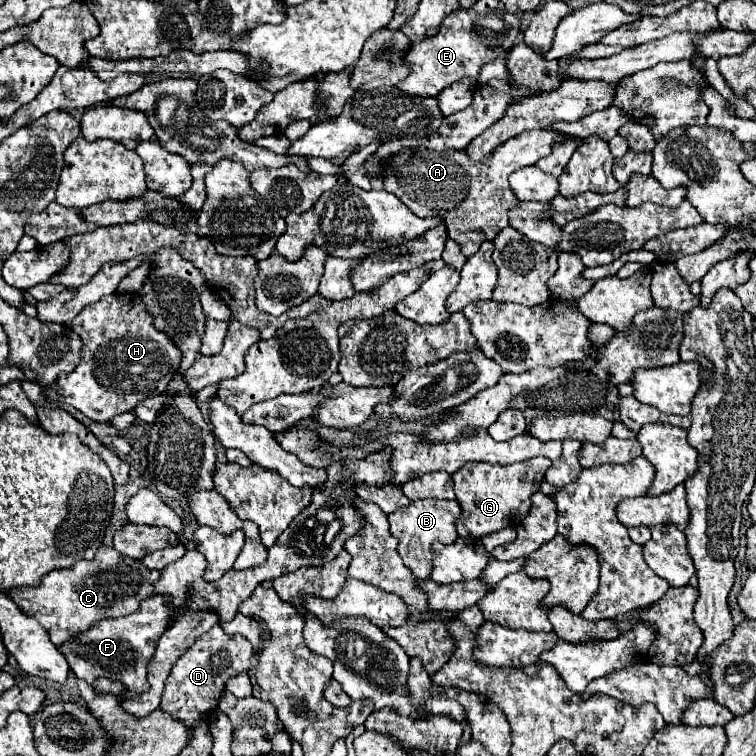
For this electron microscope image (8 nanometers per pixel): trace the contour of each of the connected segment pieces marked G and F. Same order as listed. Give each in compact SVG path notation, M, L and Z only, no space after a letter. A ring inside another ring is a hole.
M531 458L525 462L499 466L487 462L471 462L453 474L455 494L461 504L461 516L457 518L457 534L461 538L483 538L503 528L517 528L531 510L531 496L541 490L551 460Z
M151 596L143 600L139 612L125 618L107 618L99 620L91 626L91 630L79 634L71 642L61 646L63 656L69 662L73 674L85 682L93 682L95 678L107 676L111 680L119 680L125 684L129 692L147 692L147 664L155 654L155 644L159 636L169 626L171 618L171 600L167 596ZM131 666L131 668L129 668Z

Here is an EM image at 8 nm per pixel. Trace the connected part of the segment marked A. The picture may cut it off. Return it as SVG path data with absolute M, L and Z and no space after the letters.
M529 130L529 132L523 132L523 134L519 134L519 136L515 136L515 138L511 138L511 140L507 140L507 142L503 142L495 152L493 152L493 156L489 158L489 160L485 160L485 162L479 162L479 164L473 164L469 158L467 158L467 154L463 152L463 150L447 150L447 152L435 152L435 150L425 150L425 148L419 148L419 150L405 150L405 152L401 152L401 154L397 154L391 162L389 162L389 166L385 168L385 172L383 172L383 186L385 186L385 190L387 192L391 192L391 194L395 194L395 196L399 196L399 200L403 200L403 204L407 204L407 208L409 210L413 210L419 218L425 218L425 216L435 216L435 218L443 218L443 222L445 224L449 224L449 222L453 222L453 218L451 218L451 212L455 212L455 210L461 210L461 236L449 236L451 240L455 240L459 246L461 246L461 252L465 254L465 256L471 256L471 254L475 254L477 250L479 250L479 246L481 246L481 242L483 240L493 240L505 226L509 226L509 210L515 206L515 204L519 204L519 200L517 200L517 196L513 196L513 192L511 192L511 188L507 186L507 178L509 178L509 174L511 172L515 172L515 170L519 170L519 168L523 168L523 166L531 166L531 164L535 164L539 158L545 158L545 156L549 156L551 154L551 144L555 142L555 140L563 140L563 136L567 136L567 134L561 134L561 132L553 132L553 130Z

